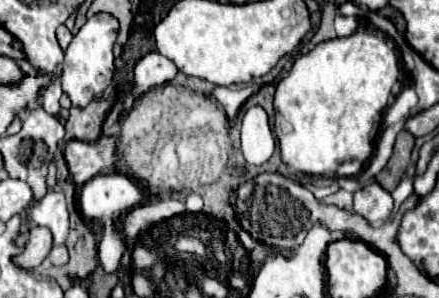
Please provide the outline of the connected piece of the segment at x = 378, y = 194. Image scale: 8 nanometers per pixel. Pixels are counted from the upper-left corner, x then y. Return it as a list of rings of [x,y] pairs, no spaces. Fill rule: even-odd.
[[[372,183],[354,193],[354,211],[366,217],[372,225],[380,225],[392,211],[392,197],[378,183]]]

